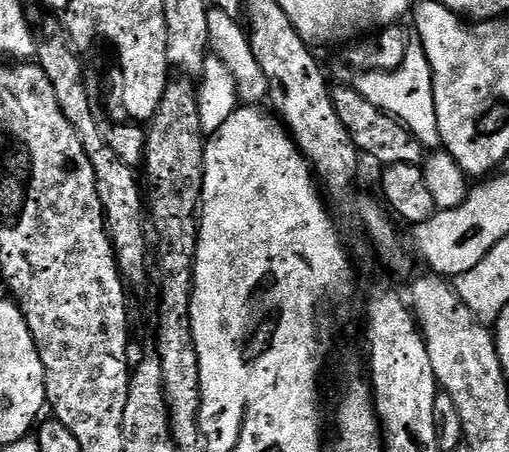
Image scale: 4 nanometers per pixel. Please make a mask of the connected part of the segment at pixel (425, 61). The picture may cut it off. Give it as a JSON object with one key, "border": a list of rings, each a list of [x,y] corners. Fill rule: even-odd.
{"border":[[[415,36],[407,39],[405,58],[396,70],[387,73],[360,72],[351,79],[350,85],[357,90],[370,104],[386,111],[399,122],[404,123],[408,130],[425,149],[434,150],[440,146],[438,132],[438,112],[434,112],[434,80],[430,60],[422,48],[422,40]]]}

